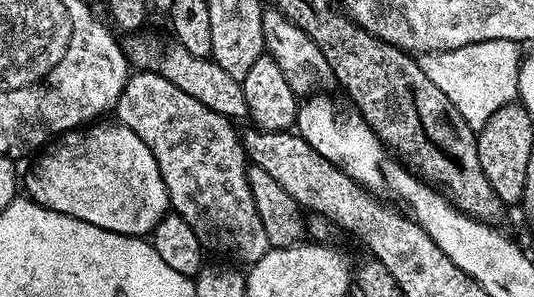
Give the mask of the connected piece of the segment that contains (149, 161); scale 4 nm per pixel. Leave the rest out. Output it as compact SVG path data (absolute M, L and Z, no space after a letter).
M92 123L87 127L59 134L35 158L37 161L28 169L28 178L25 181L23 178L23 188L25 185L28 188L25 189L27 196L50 211L94 223L94 227L102 227L106 231L114 231L127 237L144 237L151 234L152 228L169 212L166 183L158 171L158 163L150 147L146 147L146 143L142 143L142 139L138 139L138 135L130 131L130 127L119 123L100 124L102 123Z

